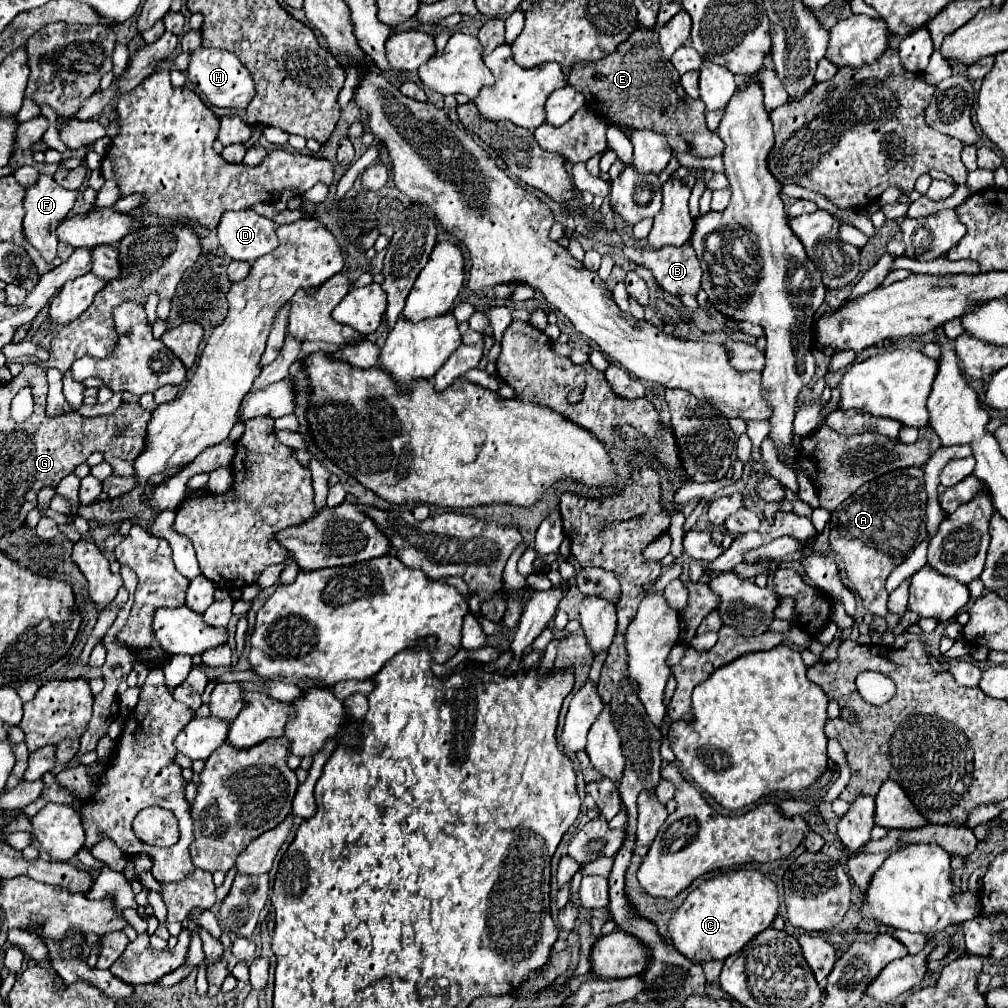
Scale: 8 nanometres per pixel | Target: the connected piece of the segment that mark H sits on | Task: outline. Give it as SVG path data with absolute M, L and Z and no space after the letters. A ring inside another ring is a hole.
M196 48L190 56L188 78L196 86L196 90L200 94L204 94L212 106L218 106L218 108L244 110L250 104L250 100L254 98L254 82L252 82L250 72L242 66L242 62L234 54L230 54L226 50Z

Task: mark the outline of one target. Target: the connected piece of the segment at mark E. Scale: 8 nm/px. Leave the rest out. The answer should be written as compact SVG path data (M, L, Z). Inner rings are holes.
M636 28L612 54L598 62L574 64L568 82L576 92L582 92L586 104L614 124L628 128L650 128L662 132L674 152L690 152L694 156L720 154L722 140L710 132L704 120L702 100L686 96L678 72L664 58L654 28Z

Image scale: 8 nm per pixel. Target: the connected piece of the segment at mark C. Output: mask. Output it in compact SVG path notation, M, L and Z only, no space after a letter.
M752 868L728 870L702 882L688 894L686 902L672 916L668 932L676 950L686 958L698 962L726 960L774 922L778 916L778 906L780 894L768 876Z

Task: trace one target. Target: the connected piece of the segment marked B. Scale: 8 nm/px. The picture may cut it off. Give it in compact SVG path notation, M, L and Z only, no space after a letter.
M690 244L666 246L660 250L624 248L624 252L628 252L628 258L632 262L642 262L648 266L654 272L656 282L670 296L680 298L682 294L698 294L702 270Z

